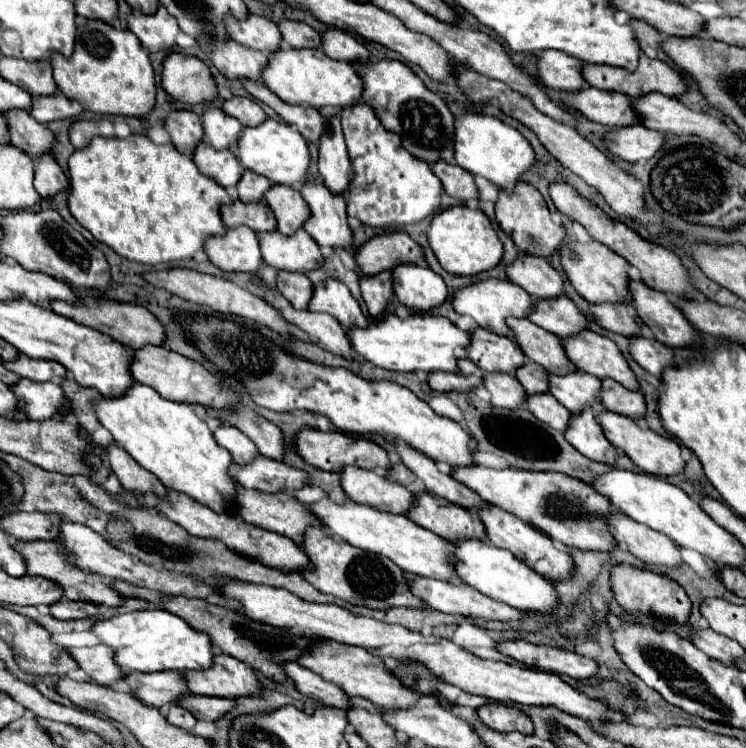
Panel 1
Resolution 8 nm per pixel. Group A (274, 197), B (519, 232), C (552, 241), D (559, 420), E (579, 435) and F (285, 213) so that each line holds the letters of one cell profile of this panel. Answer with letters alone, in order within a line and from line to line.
A F
B C
D
E

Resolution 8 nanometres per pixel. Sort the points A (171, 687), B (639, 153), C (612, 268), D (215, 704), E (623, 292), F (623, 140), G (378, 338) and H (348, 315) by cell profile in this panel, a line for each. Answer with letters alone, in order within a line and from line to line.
A
B F
C E
D
G
H

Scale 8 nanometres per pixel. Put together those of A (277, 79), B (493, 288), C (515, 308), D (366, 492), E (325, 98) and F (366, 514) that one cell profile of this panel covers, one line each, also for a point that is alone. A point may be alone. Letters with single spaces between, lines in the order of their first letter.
A E
B C
D
F

